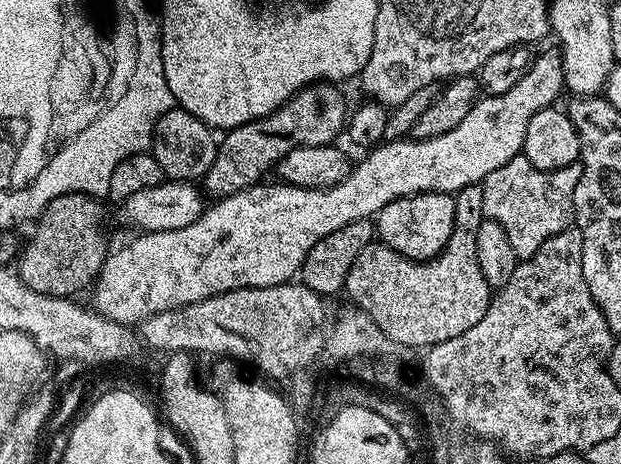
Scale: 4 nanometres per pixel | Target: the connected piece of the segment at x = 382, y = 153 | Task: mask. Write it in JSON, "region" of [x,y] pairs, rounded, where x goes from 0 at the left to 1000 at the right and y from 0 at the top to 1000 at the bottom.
{"region":[[[889,103],[876,116],[863,114],[855,127],[855,144],[820,190],[820,198],[787,203],[773,209],[755,250],[736,267],[717,293],[676,297],[673,302],[618,304],[596,328],[583,334],[580,349],[567,356],[565,373],[552,392],[544,392],[523,409],[499,409],[490,401],[430,403],[430,397],[412,397],[388,414],[375,414],[375,422],[341,433],[327,455],[327,463],[311,483],[298,483],[298,491],[279,491],[272,500],[225,502],[225,513],[213,517],[206,530],[192,541],[174,545],[159,597],[150,610],[153,625],[151,666],[166,683],[193,694],[211,707],[240,681],[253,681],[259,672],[272,672],[279,664],[291,664],[304,655],[317,655],[324,647],[337,647],[337,638],[361,634],[370,625],[388,621],[433,621],[467,610],[469,599],[488,580],[491,552],[498,552],[498,534],[510,526],[510,517],[523,517],[530,500],[543,500],[543,491],[556,491],[556,483],[568,483],[568,474],[583,470],[602,472],[620,440],[641,427],[667,418],[725,418],[750,401],[770,401],[787,371],[807,362],[820,345],[837,338],[845,310],[845,276],[865,241],[892,231],[900,200],[908,200],[907,127],[899,106]]]}

